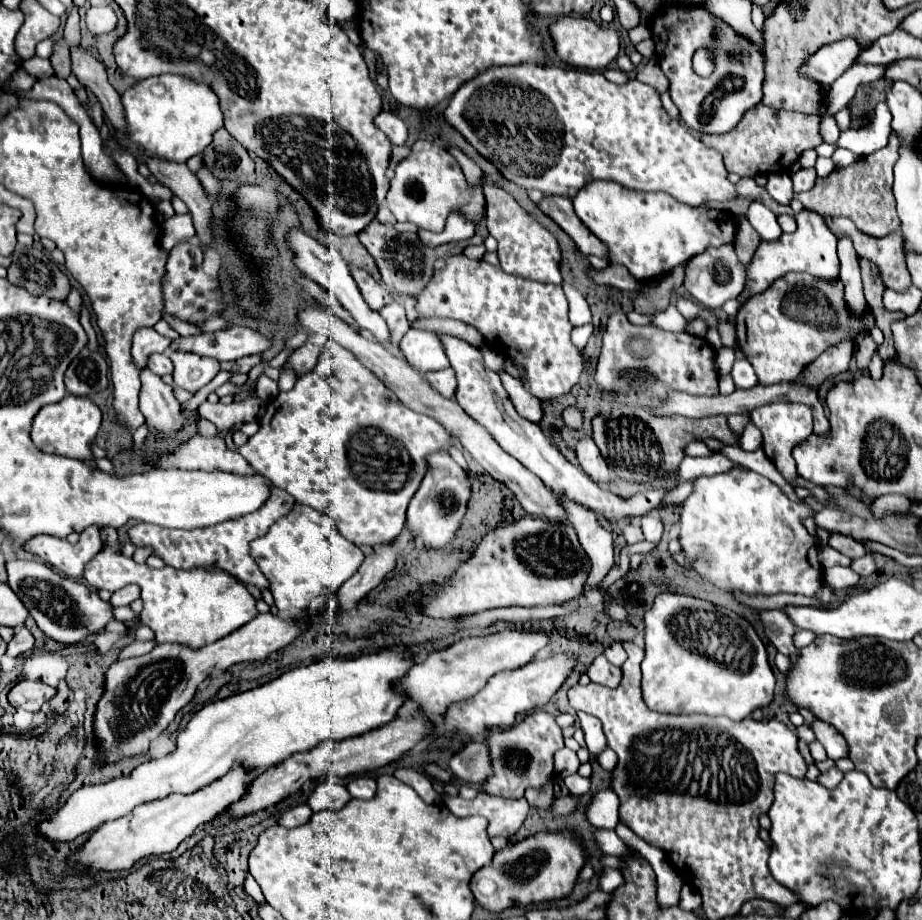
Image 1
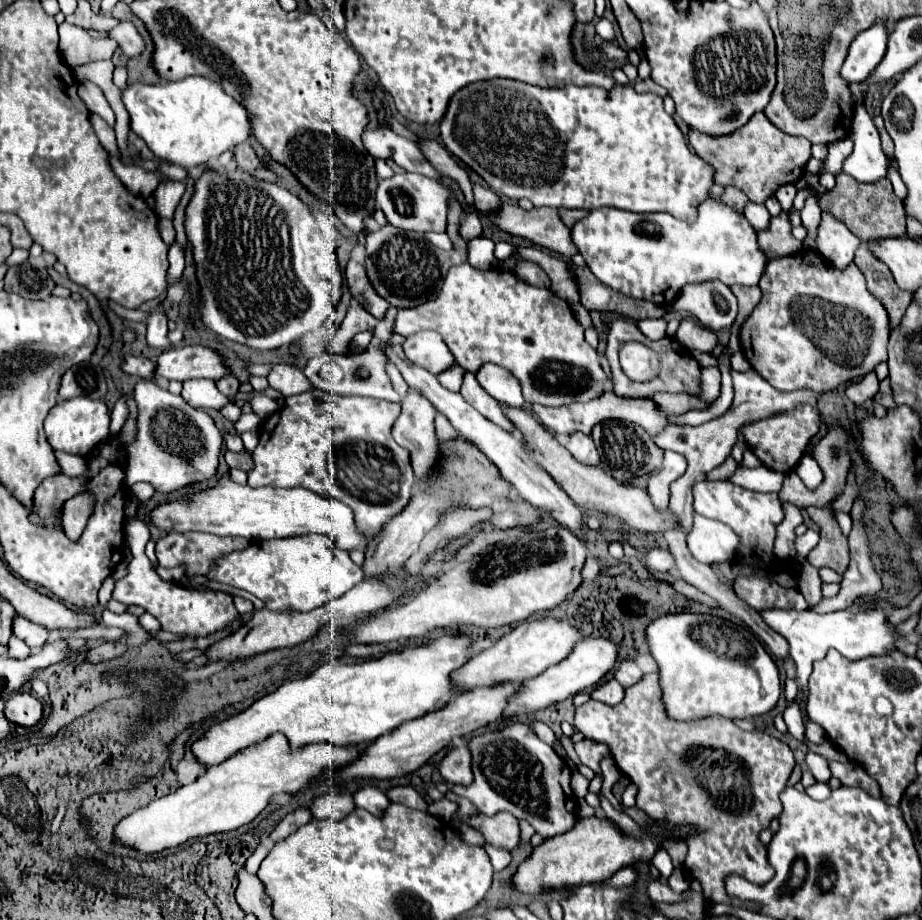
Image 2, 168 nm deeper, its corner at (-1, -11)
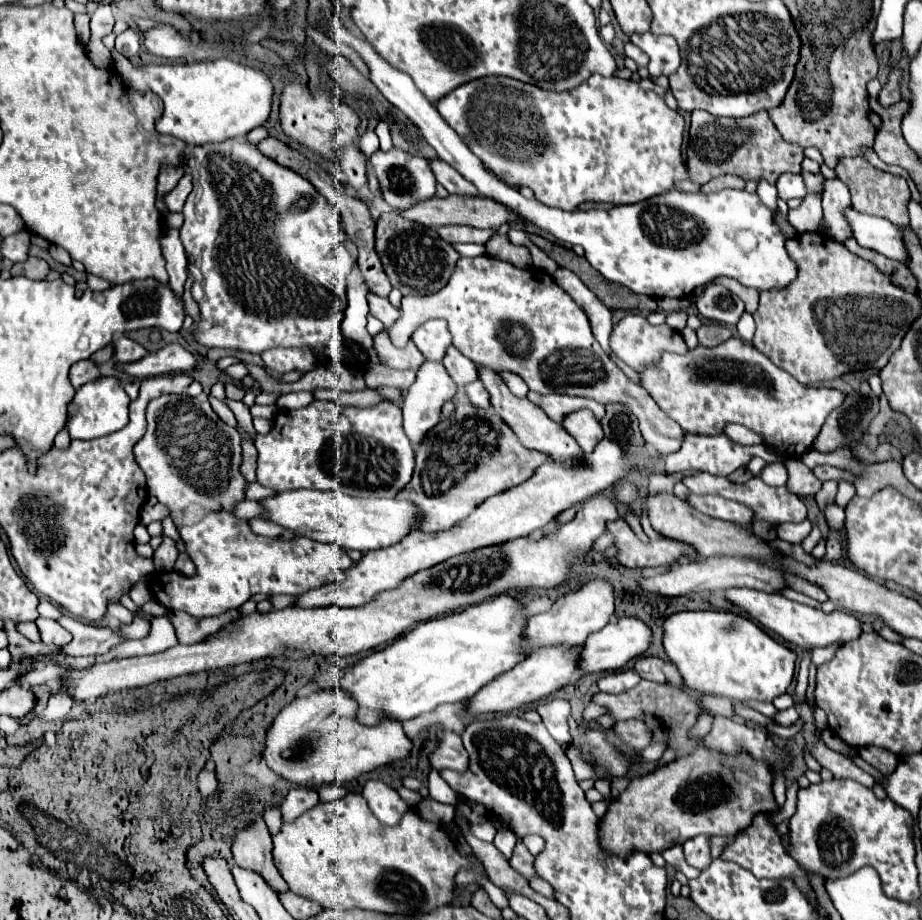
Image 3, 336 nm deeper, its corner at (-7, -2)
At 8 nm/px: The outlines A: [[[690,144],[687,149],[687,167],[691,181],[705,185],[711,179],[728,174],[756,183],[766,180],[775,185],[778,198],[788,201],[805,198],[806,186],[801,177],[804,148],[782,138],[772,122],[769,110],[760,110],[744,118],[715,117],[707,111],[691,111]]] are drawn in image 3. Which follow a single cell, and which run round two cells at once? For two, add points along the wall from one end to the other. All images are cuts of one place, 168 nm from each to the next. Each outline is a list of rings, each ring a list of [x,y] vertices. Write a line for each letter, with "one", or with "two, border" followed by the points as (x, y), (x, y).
A: two, border (798, 174), (795, 172), (784, 172), (775, 181), (775, 184)

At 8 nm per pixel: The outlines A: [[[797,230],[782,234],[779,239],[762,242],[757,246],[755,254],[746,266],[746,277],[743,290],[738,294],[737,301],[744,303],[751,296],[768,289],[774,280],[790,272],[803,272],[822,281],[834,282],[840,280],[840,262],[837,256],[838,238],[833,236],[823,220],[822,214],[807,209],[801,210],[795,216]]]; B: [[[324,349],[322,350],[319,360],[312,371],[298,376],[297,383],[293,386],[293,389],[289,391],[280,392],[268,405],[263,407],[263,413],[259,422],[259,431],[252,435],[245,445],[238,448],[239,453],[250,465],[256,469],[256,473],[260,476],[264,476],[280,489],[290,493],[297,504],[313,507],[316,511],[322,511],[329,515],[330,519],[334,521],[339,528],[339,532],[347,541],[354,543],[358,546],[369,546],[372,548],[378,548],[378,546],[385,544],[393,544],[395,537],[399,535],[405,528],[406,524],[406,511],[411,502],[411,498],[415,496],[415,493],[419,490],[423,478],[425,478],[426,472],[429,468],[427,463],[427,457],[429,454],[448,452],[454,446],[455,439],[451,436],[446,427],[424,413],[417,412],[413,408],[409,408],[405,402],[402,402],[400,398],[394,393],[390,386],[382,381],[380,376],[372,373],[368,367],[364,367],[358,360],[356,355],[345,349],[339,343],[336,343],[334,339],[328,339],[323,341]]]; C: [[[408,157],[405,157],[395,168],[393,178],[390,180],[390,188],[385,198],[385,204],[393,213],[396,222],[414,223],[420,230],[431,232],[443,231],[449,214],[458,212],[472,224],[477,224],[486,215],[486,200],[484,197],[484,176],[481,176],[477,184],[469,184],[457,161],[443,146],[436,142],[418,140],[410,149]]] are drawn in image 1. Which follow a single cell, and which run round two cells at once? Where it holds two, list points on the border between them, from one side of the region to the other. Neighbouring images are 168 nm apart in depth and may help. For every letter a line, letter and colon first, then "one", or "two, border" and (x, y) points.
A: one
B: one
C: one

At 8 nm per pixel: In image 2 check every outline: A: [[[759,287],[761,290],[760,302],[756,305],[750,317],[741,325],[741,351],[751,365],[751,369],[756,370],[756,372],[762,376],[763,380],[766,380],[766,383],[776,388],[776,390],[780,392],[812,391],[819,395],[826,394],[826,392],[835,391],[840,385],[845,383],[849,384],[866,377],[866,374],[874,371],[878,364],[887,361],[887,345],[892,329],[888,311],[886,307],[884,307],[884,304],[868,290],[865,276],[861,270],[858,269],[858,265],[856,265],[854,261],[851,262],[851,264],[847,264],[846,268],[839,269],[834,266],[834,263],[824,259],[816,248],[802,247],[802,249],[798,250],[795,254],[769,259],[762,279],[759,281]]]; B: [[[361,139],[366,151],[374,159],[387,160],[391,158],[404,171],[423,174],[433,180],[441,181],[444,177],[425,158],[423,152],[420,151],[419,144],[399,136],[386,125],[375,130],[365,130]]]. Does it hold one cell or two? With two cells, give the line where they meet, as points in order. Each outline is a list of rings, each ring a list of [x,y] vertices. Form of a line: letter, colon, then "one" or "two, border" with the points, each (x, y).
A: one
B: one

